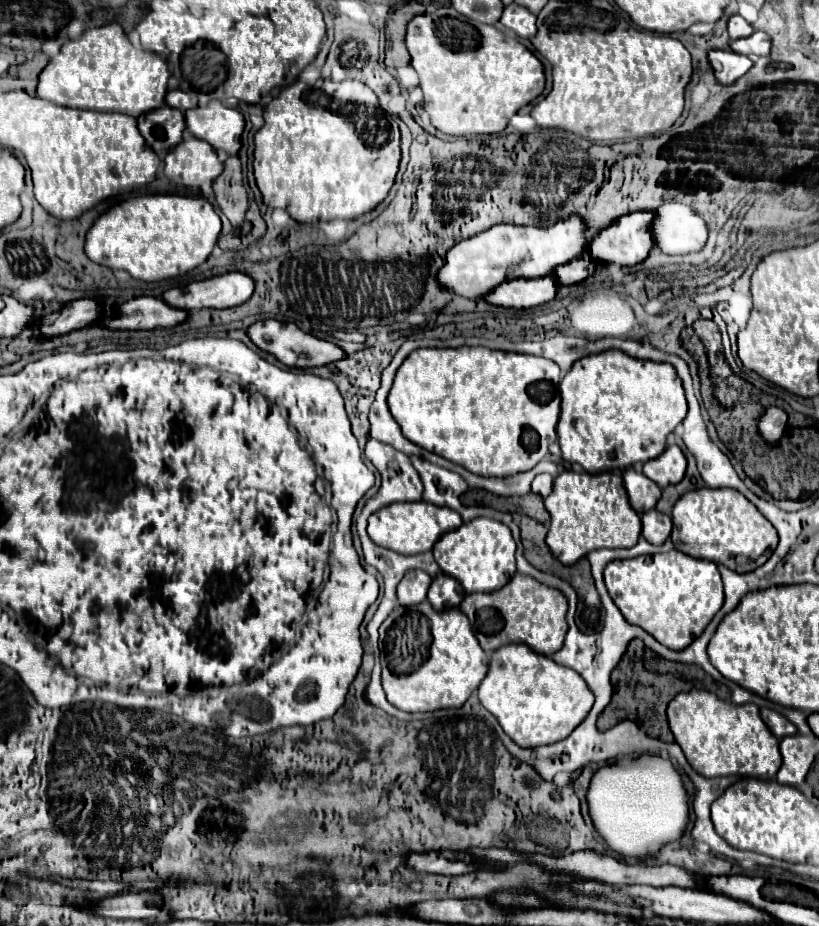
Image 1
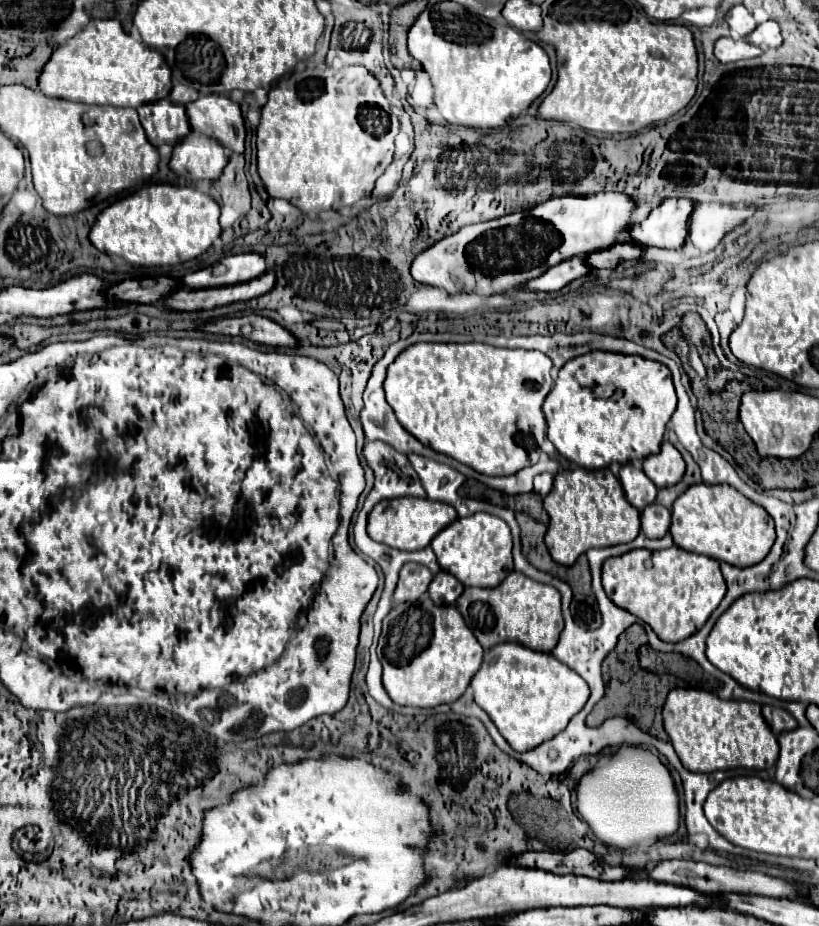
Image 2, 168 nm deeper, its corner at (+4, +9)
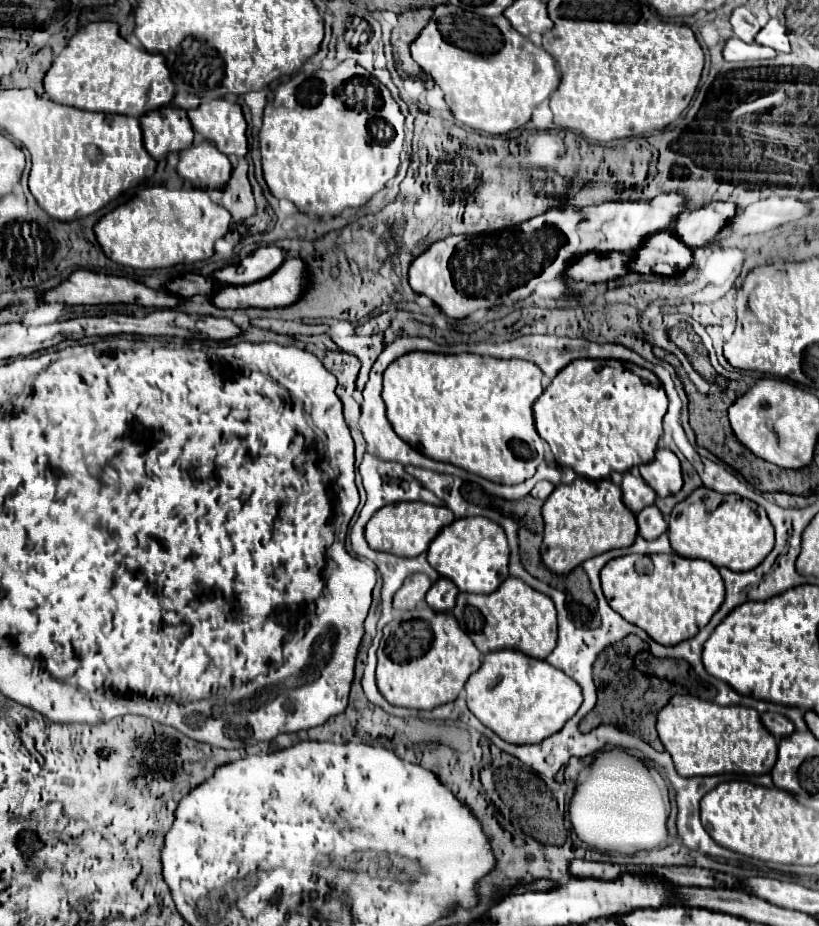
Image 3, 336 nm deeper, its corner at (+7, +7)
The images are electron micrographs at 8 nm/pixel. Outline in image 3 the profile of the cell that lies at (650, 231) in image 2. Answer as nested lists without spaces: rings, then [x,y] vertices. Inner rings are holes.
[[[711,201],[699,209],[685,209],[677,215],[673,235],[691,249],[701,247],[735,215],[735,211],[735,203],[729,201]]]

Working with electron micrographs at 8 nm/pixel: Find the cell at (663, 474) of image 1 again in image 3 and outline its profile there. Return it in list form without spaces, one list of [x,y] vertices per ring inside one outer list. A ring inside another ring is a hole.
[[[657,449],[655,459],[647,465],[641,465],[639,471],[641,471],[641,477],[655,489],[659,497],[675,495],[683,485],[679,459],[669,449]]]

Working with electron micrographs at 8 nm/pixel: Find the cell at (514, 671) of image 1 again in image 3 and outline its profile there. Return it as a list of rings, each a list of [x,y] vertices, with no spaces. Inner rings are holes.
[[[513,649],[493,651],[483,657],[483,665],[465,683],[471,713],[493,729],[507,743],[541,743],[577,713],[583,703],[581,687],[547,661],[533,659]]]

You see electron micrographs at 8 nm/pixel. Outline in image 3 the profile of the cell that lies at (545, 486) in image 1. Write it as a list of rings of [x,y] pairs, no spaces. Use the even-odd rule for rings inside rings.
[[[539,481],[539,483],[533,487],[531,495],[533,495],[533,497],[539,497],[539,499],[547,499],[547,497],[551,495],[553,487],[555,487],[555,485],[549,483],[549,481]]]

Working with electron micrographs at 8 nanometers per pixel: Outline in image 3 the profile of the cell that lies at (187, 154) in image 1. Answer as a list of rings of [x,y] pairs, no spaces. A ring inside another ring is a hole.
[[[203,141],[179,153],[177,173],[199,189],[217,189],[229,181],[231,163],[213,143]]]

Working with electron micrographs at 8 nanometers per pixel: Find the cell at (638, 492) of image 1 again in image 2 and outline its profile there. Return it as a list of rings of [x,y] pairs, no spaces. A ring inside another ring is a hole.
[[[624,465],[620,471],[620,483],[622,483],[626,499],[638,511],[642,511],[648,503],[654,503],[658,487],[644,475],[644,471],[640,471],[632,465]]]

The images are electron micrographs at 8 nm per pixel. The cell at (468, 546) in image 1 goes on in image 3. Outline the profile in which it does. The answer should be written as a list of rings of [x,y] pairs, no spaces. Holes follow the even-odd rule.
[[[485,517],[455,519],[433,539],[427,557],[441,577],[449,577],[465,593],[493,593],[509,577],[507,535],[497,523]]]

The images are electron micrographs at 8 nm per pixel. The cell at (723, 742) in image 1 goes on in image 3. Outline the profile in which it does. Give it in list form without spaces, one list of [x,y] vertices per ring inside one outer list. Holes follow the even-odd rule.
[[[673,695],[669,703],[657,715],[657,731],[665,749],[671,753],[675,769],[681,777],[719,775],[719,773],[769,773],[777,761],[777,739],[761,725],[759,713],[751,707],[723,707],[711,701],[703,701],[693,695]]]

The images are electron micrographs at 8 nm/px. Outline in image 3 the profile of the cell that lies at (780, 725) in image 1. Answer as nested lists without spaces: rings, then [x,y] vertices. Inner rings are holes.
[[[763,713],[763,715],[761,715],[761,721],[763,721],[763,725],[765,725],[777,739],[779,739],[779,737],[785,737],[785,735],[789,735],[789,733],[795,731],[793,723],[791,723],[787,717],[779,715],[779,713]]]

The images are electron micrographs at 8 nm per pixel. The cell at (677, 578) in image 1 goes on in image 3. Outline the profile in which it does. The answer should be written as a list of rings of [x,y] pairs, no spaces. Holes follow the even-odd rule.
[[[625,555],[611,559],[601,571],[601,585],[609,607],[629,623],[647,631],[661,645],[677,645],[695,637],[719,609],[725,597],[717,567],[703,559],[669,555]]]

